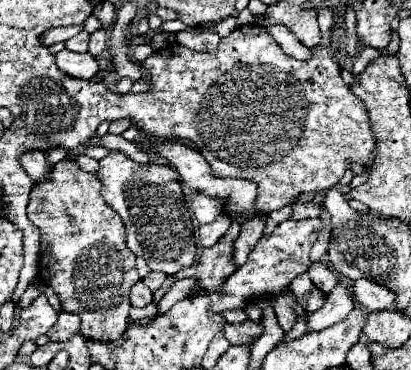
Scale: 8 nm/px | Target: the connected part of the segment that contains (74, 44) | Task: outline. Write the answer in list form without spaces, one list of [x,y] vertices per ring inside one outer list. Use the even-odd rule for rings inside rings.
[[[82,31],[76,37],[72,37],[72,39],[66,41],[66,49],[76,51],[76,53],[86,53],[88,51],[88,41],[90,41],[90,33]]]

